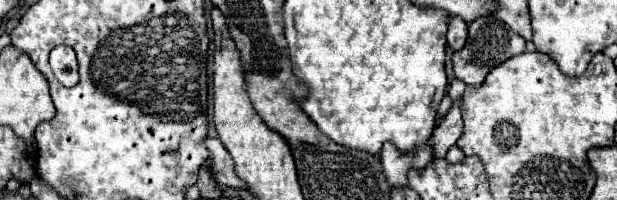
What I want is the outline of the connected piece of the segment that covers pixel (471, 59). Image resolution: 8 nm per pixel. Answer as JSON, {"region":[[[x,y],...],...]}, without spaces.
{"region":[[[481,16],[473,22],[469,22],[469,36],[467,36],[467,44],[457,50],[453,54],[453,70],[455,70],[455,78],[465,82],[467,86],[479,86],[483,84],[487,72],[493,68],[493,66],[499,66],[503,60],[515,56],[515,54],[521,54],[525,50],[525,40],[511,32],[501,20],[495,20],[493,16]]]}

